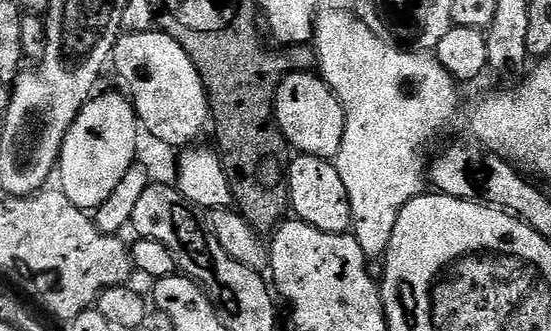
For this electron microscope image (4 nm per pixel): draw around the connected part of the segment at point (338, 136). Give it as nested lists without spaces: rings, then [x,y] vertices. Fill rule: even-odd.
[[[294,72],[282,77],[277,86],[275,121],[285,141],[298,155],[336,159],[343,144],[345,113],[333,89],[316,73]]]

